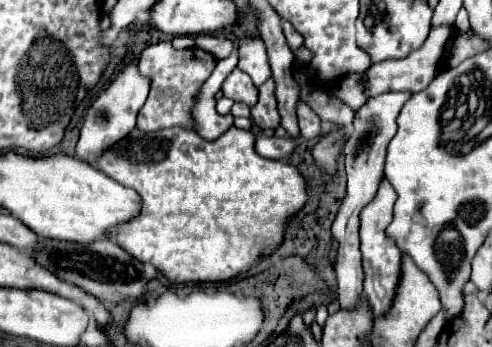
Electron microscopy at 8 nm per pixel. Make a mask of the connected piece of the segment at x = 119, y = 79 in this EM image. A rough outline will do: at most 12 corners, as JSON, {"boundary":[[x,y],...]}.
{"boundary":[[137,59],[113,73],[85,115],[79,159],[135,127],[151,79]]}

